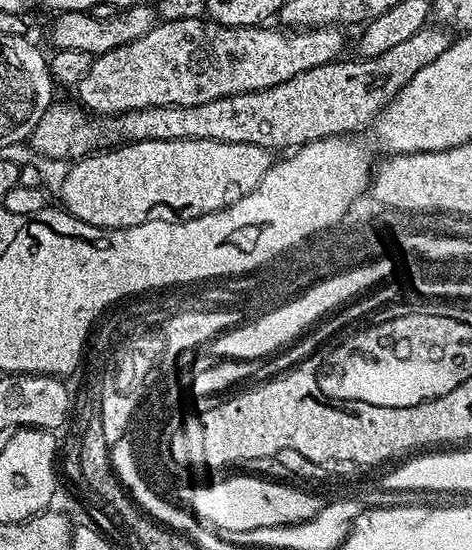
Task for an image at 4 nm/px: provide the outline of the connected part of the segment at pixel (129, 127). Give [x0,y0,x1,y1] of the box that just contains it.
[28,24,452,163]

